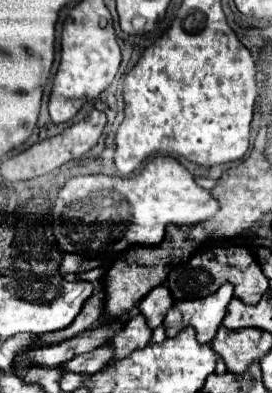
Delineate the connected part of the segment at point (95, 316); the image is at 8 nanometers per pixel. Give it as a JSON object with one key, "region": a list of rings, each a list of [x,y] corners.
{"region":[[[95,290],[95,294],[89,298],[89,302],[85,302],[81,314],[73,320],[73,326],[65,328],[65,330],[57,330],[57,332],[53,332],[53,334],[43,334],[43,336],[41,336],[41,344],[43,344],[43,346],[47,346],[47,344],[57,344],[57,342],[63,342],[63,340],[67,340],[67,338],[77,336],[77,334],[83,332],[83,330],[93,328],[93,326],[101,320],[101,316],[103,316],[103,308],[105,308],[103,304],[105,304],[105,294],[103,294],[103,290]]]}

